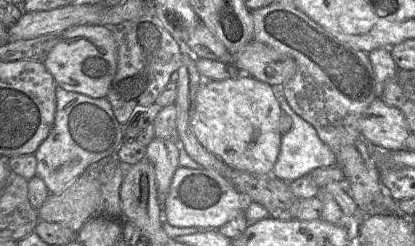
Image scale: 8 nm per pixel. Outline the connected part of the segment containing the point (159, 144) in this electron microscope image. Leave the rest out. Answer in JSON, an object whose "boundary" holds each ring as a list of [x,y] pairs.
{"boundary":[[[155,137],[146,146],[145,158],[154,167],[158,200],[163,207],[174,173],[179,167],[179,144]]]}

